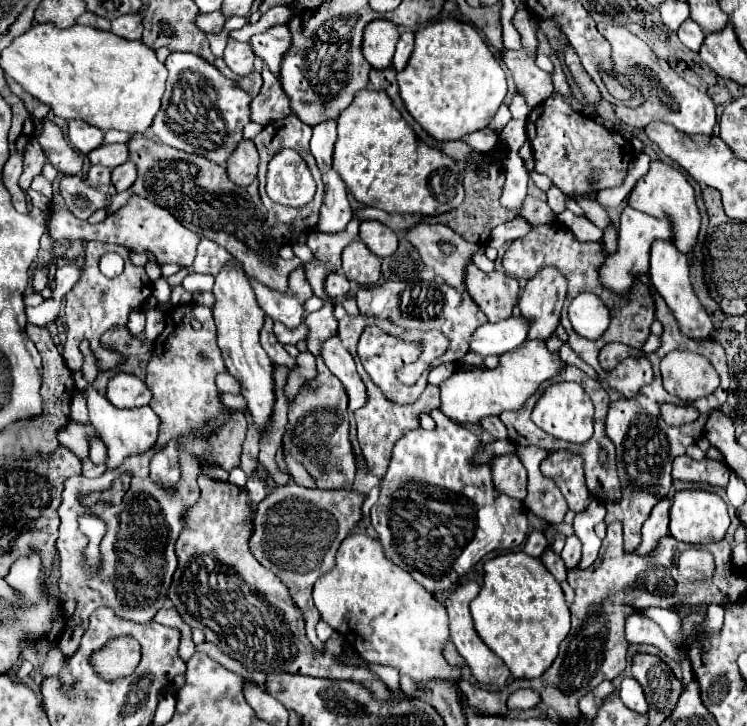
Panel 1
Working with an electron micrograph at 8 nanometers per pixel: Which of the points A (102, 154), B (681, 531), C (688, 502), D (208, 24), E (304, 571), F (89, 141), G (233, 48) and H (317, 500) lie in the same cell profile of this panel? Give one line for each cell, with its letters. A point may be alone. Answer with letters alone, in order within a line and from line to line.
A
B C
D
E H
F
G

